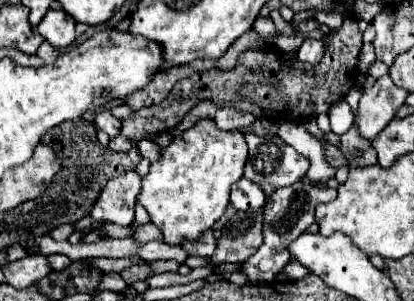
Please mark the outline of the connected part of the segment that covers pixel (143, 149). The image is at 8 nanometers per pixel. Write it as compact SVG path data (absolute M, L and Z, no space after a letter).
M140 140L140 142L138 142L138 152L140 152L140 156L148 158L150 162L154 162L154 158L158 158L158 156L160 156L160 152L158 152L156 144L154 144L154 142L150 142L150 140Z

